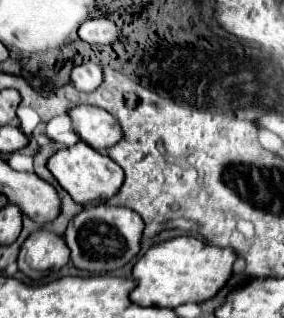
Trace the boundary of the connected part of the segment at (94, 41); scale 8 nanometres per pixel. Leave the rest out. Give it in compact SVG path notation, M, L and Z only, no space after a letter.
M88 19L78 29L78 35L90 45L110 45L118 37L118 29L110 19Z

